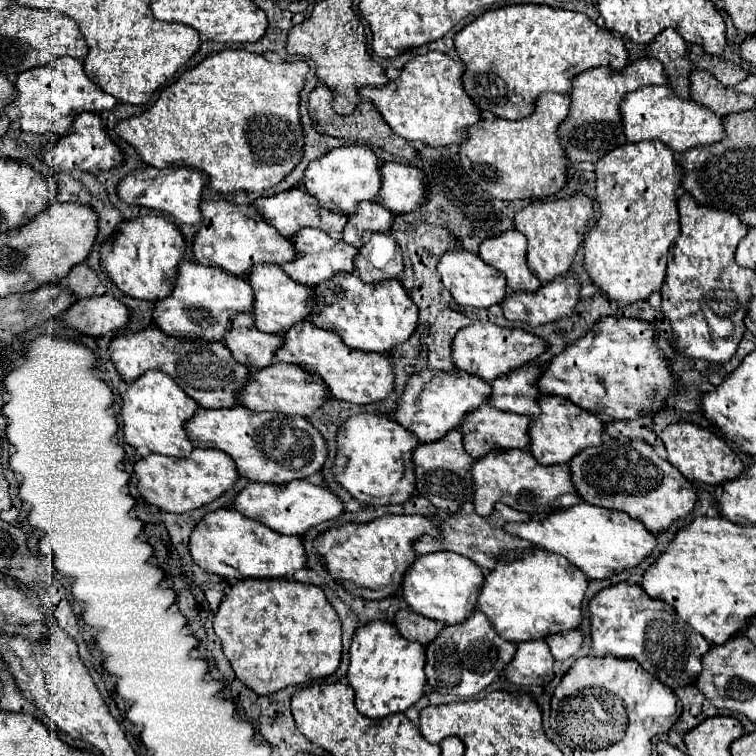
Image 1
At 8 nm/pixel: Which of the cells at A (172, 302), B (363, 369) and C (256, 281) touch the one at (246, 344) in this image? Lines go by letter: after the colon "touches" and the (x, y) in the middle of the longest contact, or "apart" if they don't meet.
A: touches (230, 322)
B: touches (278, 347)
C: touches (260, 329)

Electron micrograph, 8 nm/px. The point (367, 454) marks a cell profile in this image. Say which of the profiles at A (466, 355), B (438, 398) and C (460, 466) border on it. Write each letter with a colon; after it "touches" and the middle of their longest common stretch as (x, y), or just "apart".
A: apart
B: touches (405, 428)
C: touches (413, 468)

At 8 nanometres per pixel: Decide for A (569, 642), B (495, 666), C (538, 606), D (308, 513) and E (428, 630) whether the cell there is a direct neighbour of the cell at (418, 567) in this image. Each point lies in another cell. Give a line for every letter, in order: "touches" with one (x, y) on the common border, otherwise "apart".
A: apart
B: touches (460, 621)
C: touches (479, 590)
D: apart
E: touches (425, 616)

